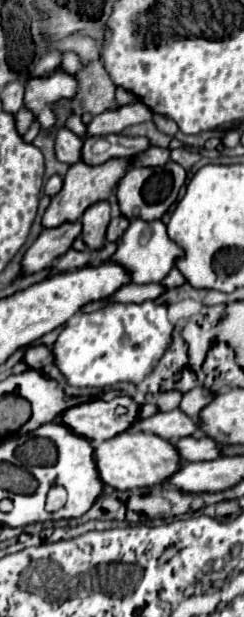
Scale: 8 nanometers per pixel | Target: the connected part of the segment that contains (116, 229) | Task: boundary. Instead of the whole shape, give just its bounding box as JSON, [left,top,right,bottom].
[105,206,129,242]

